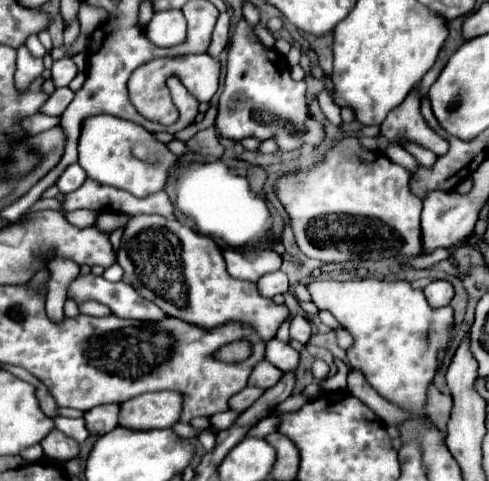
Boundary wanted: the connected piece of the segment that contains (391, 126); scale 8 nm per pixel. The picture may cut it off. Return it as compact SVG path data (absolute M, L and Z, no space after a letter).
M412 89L410 95L388 113L384 123L380 125L380 133L386 135L390 141L396 141L398 137L406 137L408 141L426 147L436 155L444 155L450 149L448 141L440 137L436 131L432 131L426 119L422 117L418 89Z

